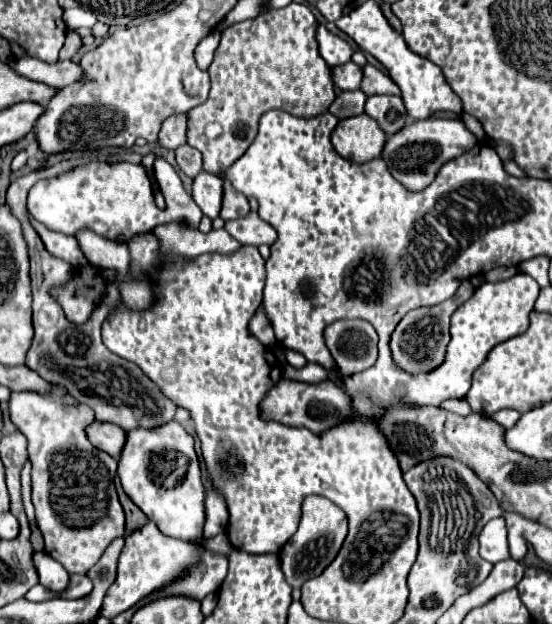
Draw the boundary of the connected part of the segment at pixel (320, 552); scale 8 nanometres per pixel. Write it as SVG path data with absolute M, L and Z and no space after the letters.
M309 496L303 502L303 516L301 516L297 534L293 534L293 538L287 542L287 546L283 546L283 550L279 552L281 568L283 568L283 574L285 574L285 580L289 582L289 586L301 588L309 578L319 576L335 560L345 536L347 536L345 512L341 508L333 506L333 502L323 496Z

